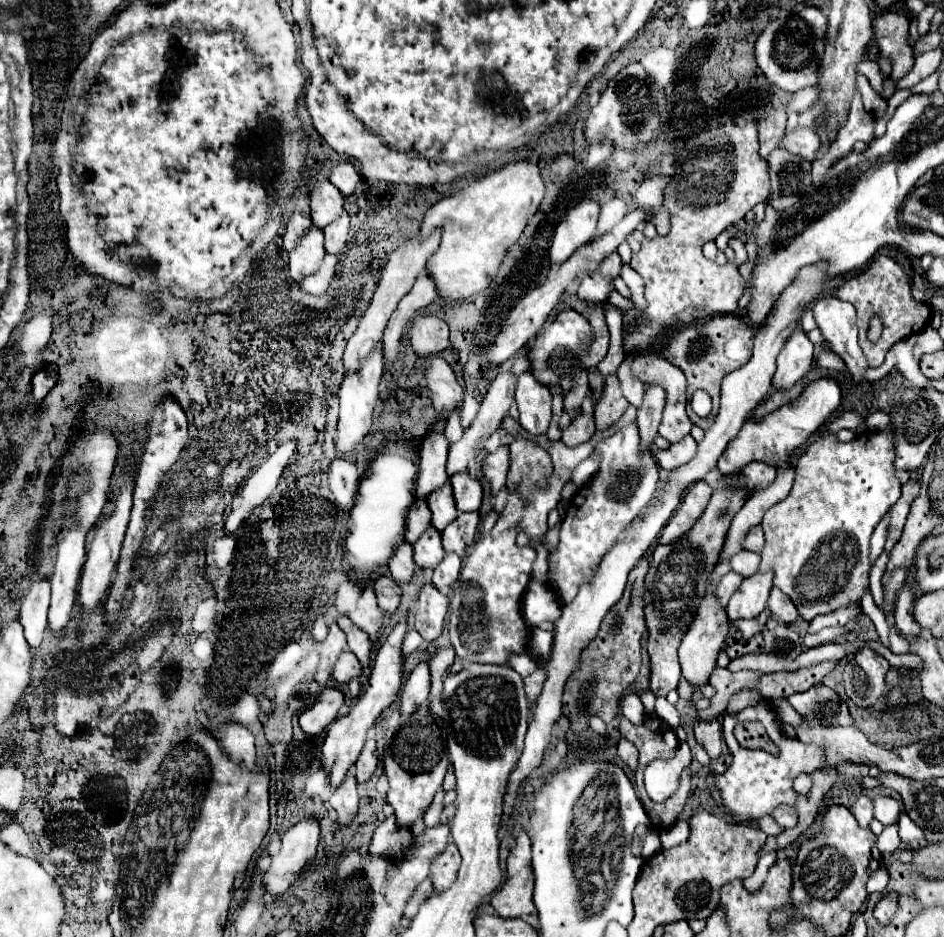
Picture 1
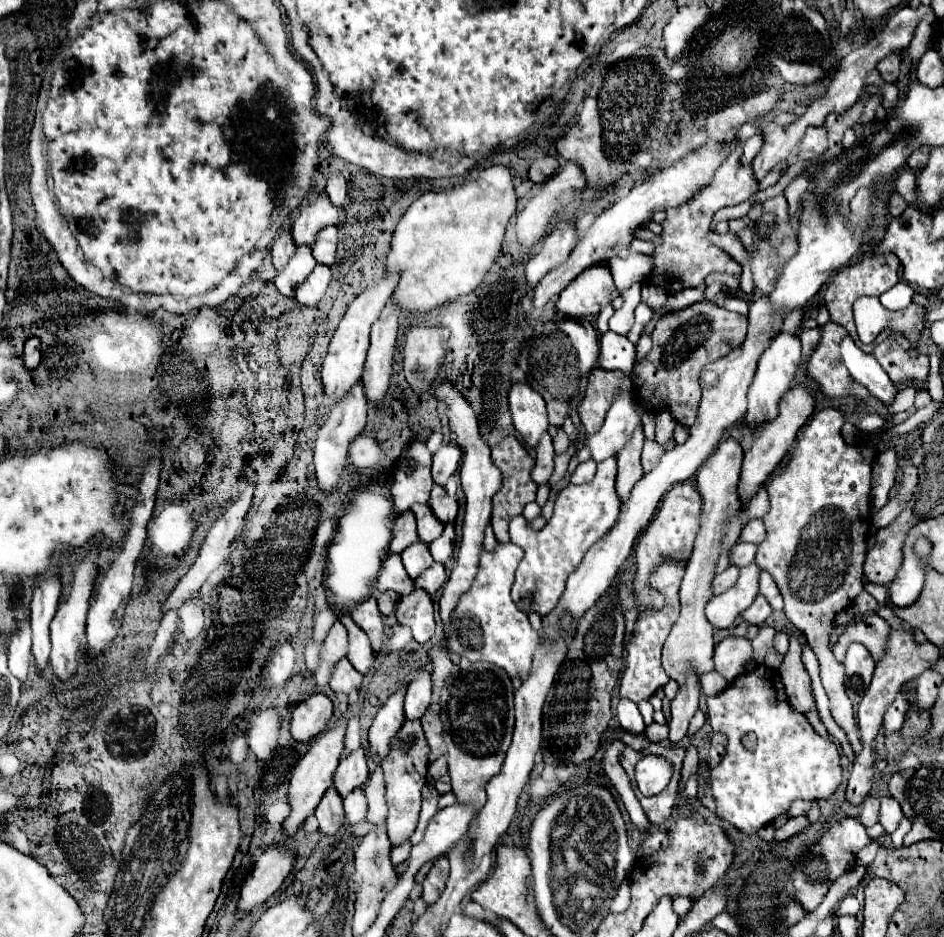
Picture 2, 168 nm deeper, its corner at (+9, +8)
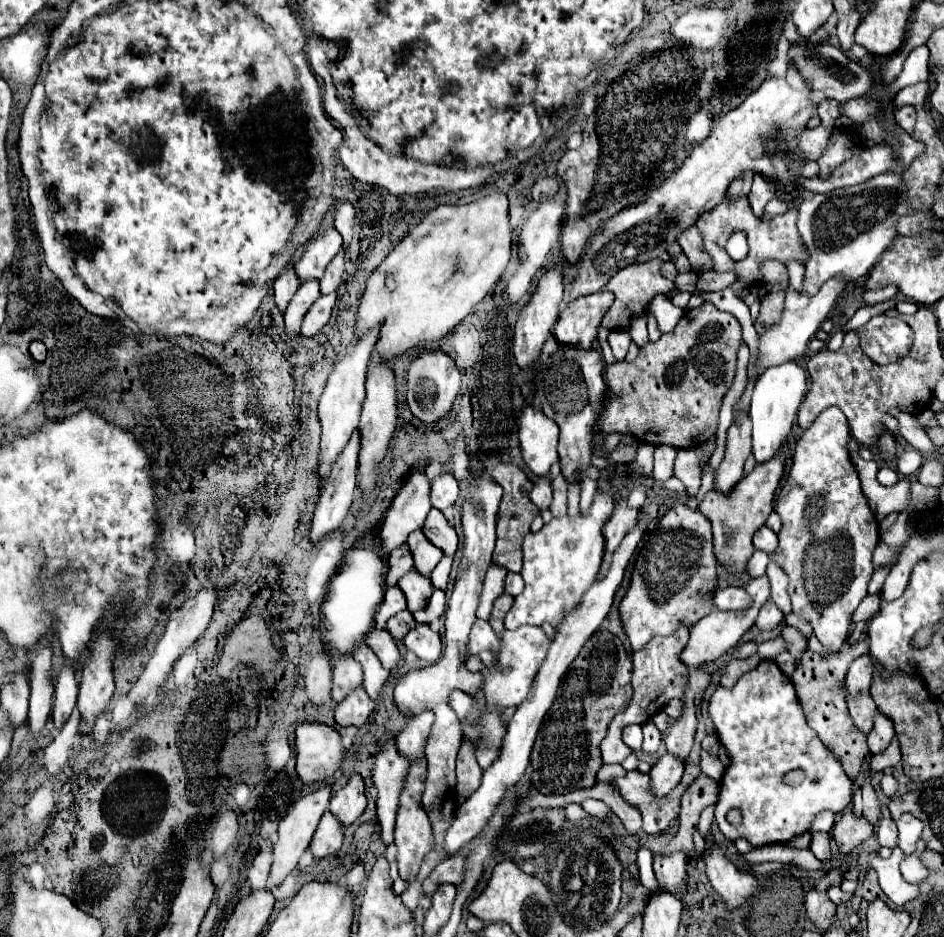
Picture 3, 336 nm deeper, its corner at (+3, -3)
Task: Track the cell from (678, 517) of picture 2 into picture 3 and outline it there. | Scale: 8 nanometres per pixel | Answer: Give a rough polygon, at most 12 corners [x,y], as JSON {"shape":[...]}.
{"shape":[[675,504],[619,614],[633,650],[713,610],[711,522]]}

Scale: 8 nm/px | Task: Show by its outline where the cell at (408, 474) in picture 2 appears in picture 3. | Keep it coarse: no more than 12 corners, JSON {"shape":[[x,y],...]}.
{"shape":[[405,480],[381,526],[383,554],[407,542],[429,510],[429,480]]}

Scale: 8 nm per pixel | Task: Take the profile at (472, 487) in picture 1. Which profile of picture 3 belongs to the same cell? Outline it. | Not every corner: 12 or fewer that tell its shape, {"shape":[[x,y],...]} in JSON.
{"shape":[[431,510],[423,532],[445,554],[455,554],[459,538],[439,510]]}

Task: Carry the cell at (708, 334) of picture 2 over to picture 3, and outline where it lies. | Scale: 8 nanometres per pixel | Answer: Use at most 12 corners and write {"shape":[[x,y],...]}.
{"shape":[[705,302],[605,368],[601,434],[695,448],[741,324]]}

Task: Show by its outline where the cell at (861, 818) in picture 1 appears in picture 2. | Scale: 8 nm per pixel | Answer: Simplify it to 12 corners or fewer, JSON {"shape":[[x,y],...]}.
{"shape":[[867,797],[859,821],[865,827],[879,823],[879,799]]}

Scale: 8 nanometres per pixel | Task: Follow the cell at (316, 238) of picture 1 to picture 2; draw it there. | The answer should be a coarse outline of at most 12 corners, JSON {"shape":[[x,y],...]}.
{"shape":[[297,247],[275,279],[279,293],[293,299],[295,289],[317,263],[309,247]]}

